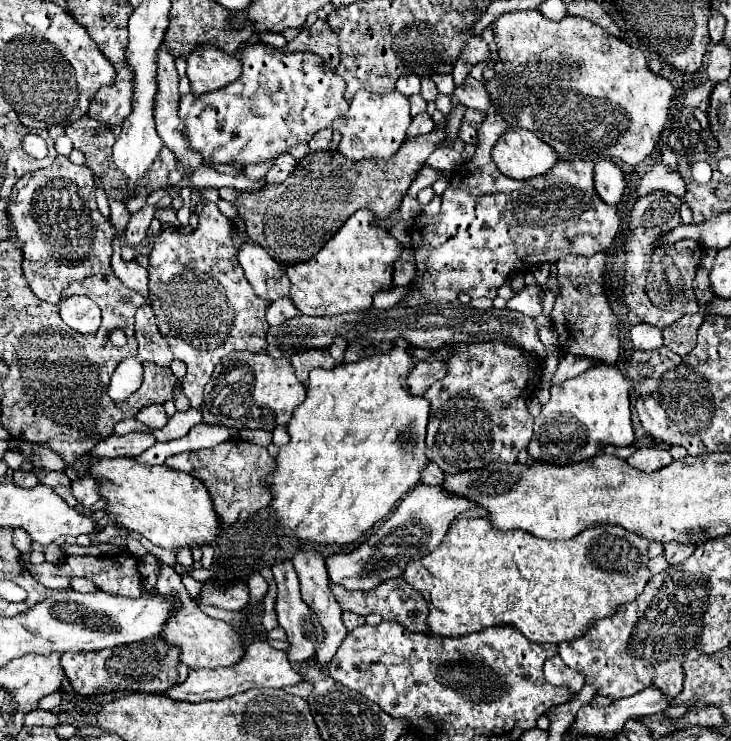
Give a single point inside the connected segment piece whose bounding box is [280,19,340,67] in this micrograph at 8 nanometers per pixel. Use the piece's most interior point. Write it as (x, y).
(320, 39)

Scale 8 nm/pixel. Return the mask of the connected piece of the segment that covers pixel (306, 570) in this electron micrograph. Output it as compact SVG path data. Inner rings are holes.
M298 551L294 555L294 559L292 559L292 565L294 565L294 569L298 573L298 579L300 579L302 599L318 615L318 621L320 621L320 625L324 629L324 641L318 643L318 647L314 651L314 657L322 667L326 667L332 661L332 657L334 657L336 649L340 647L342 639L346 637L346 627L342 623L342 609L340 609L340 605L336 603L336 599L334 599L334 595L330 591L330 581L328 581L328 573L326 573L322 555L318 555L316 551Z

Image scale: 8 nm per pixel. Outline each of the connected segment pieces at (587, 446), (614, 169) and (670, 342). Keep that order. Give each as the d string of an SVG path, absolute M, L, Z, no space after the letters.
M594 365L584 375L552 387L550 401L534 421L534 435L528 443L530 457L542 463L568 465L598 455L604 445L634 445L628 389L628 379L612 365Z
M608 159L598 161L594 167L594 187L604 203L618 205L626 187L620 167Z
M700 313L682 315L678 321L674 321L662 331L664 345L678 355L686 355L688 351L692 351L692 347L696 347L696 333L702 323L704 323L704 317Z

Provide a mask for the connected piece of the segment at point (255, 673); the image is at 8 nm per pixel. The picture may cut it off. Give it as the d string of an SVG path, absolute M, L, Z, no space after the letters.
M254 641L246 649L240 663L236 663L234 667L216 667L216 669L204 669L204 671L190 671L186 681L168 687L168 691L164 695L174 699L174 701L200 703L200 701L208 701L208 699L210 701L212 699L224 699L224 697L242 693L242 691L252 689L252 687L280 689L280 687L286 687L286 685L296 685L300 681L302 681L300 671L292 667L292 663L288 661L286 651L276 651L266 641Z

